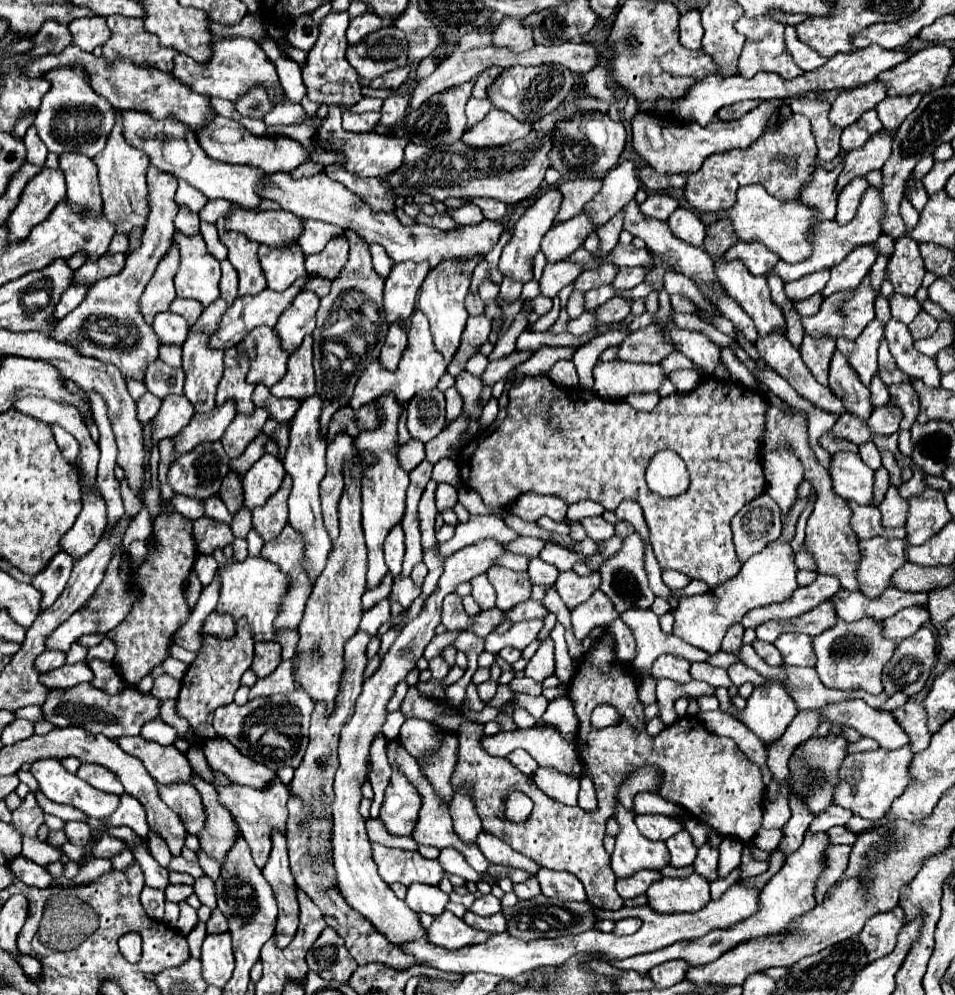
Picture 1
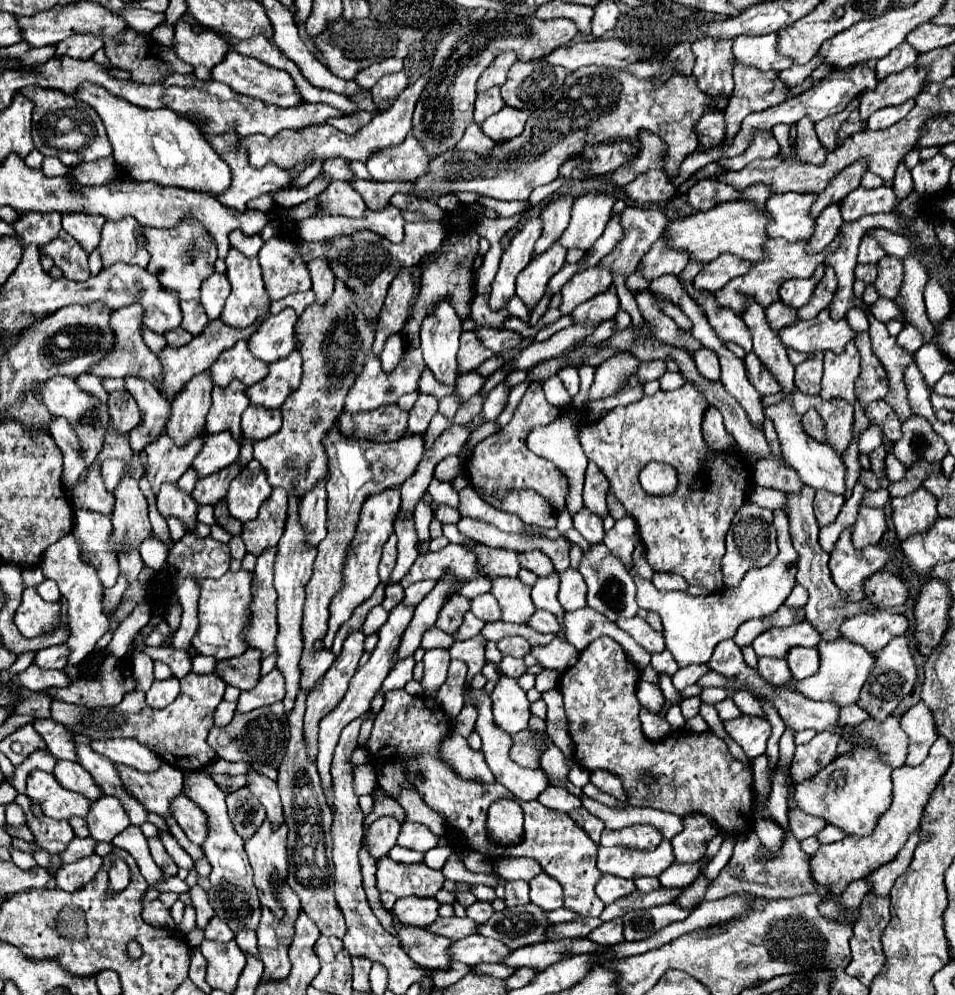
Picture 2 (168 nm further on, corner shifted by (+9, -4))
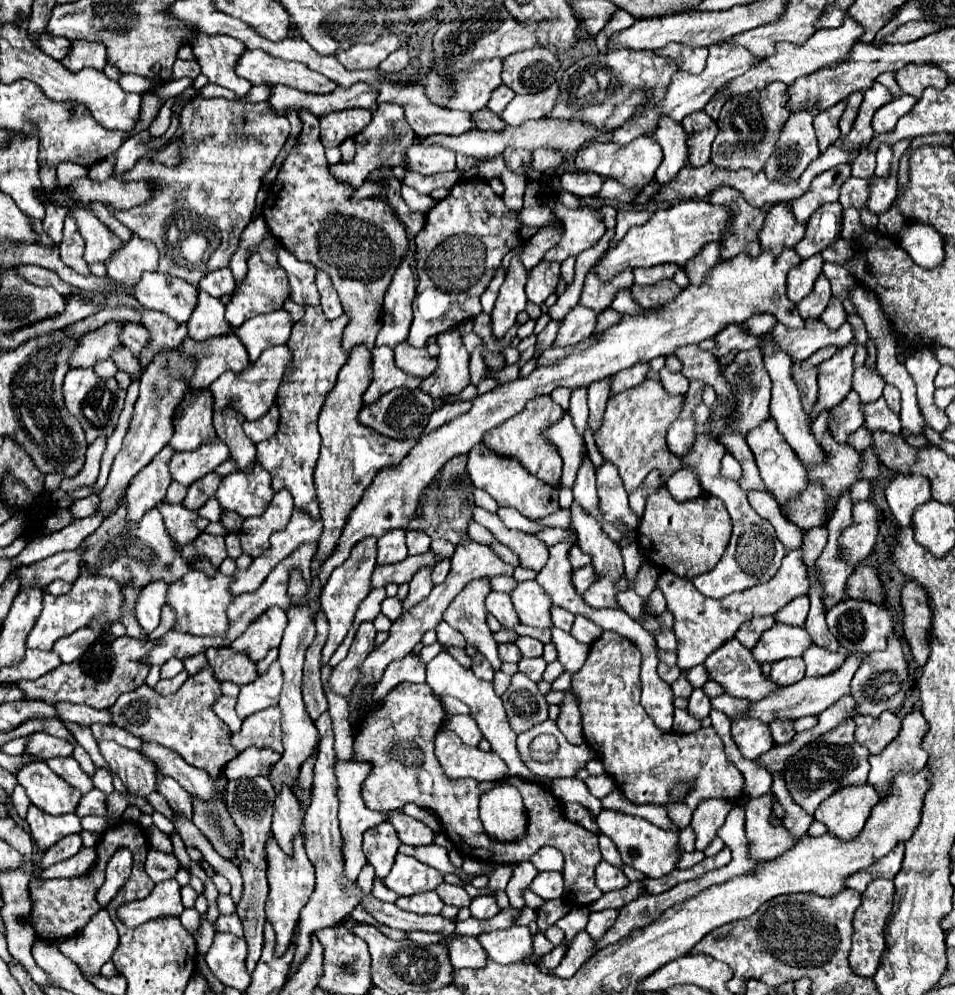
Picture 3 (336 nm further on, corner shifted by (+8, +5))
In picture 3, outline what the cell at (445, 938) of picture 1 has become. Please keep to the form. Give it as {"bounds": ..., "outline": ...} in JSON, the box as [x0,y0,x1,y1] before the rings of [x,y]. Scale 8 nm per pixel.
{"bounds":[477,926,533,964],"outline":[[[511,926],[511,928],[505,928],[505,930],[487,932],[485,936],[477,936],[477,940],[481,940],[483,948],[489,952],[489,958],[499,962],[499,964],[523,962],[525,958],[529,958],[533,954],[533,936],[531,936],[529,926]]]}

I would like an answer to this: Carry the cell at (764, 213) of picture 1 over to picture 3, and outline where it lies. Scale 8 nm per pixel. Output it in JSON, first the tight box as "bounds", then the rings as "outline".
{"bounds":[595,200,729,282],"outline":[[[685,200],[677,202],[671,208],[657,210],[651,214],[647,224],[633,226],[617,244],[611,248],[595,266],[595,274],[601,282],[609,282],[619,272],[631,268],[651,268],[657,264],[673,262],[677,266],[691,260],[707,242],[721,240],[729,224],[729,208],[713,206],[705,200]]]}

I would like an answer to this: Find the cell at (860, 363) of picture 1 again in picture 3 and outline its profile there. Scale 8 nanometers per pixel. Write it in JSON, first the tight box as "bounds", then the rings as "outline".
{"bounds":[809,342,855,420],"outline":[[[855,342],[841,348],[833,358],[819,364],[819,396],[809,420],[815,420],[821,412],[835,408],[851,390]]]}

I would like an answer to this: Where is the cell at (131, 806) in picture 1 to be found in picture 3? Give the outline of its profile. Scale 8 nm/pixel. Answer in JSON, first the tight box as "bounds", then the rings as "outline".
{"bounds":[75,788,107,818],"outline":[[[93,788],[87,794],[83,794],[81,796],[81,802],[79,802],[77,810],[75,810],[75,814],[79,818],[91,816],[91,814],[95,814],[95,816],[107,816],[107,810],[105,810],[105,794],[99,792],[97,788]]]}

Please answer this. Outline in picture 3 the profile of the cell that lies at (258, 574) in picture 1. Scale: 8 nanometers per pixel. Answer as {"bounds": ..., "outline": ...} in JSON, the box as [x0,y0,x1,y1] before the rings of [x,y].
{"bounds":[167,570,233,636],"outline":[[[189,570],[177,584],[169,584],[167,588],[167,606],[175,612],[173,630],[193,634],[193,636],[223,636],[227,630],[225,608],[231,604],[233,596],[229,592],[229,584],[233,578],[217,572],[215,578],[205,578],[203,572]]]}

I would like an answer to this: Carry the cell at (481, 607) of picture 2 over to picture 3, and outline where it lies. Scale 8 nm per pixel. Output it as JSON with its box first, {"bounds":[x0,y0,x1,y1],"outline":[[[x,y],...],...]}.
{"bounds":[487,592,519,628],"outline":[[[491,592],[487,596],[487,610],[503,624],[503,628],[513,628],[519,624],[519,616],[513,608],[513,602],[509,594],[503,592]]]}

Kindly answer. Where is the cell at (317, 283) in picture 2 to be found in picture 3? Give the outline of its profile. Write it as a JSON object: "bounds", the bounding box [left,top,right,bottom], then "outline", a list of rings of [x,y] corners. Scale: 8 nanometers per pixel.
{"bounds":[317,272,343,320],"outline":[[[317,272],[317,288],[319,288],[319,294],[321,294],[321,308],[323,308],[323,314],[327,316],[327,320],[335,320],[343,314],[343,308],[341,308],[341,302],[339,302],[339,296],[337,296],[337,290],[333,288],[329,276],[325,276],[325,272]]]}

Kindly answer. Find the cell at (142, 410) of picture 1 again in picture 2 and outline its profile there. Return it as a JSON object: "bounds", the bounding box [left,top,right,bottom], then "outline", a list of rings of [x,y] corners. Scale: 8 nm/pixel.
{"bounds":[108,389,140,433],"outline":[[[126,389],[110,393],[108,407],[110,407],[110,417],[114,421],[114,427],[120,433],[128,433],[140,423],[138,403],[132,399],[132,395]]]}

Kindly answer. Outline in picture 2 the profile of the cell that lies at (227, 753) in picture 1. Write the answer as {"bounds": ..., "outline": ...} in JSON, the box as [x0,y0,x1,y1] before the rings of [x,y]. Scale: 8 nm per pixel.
{"bounds":[246,769,282,825],"outline":[[[250,769],[246,777],[248,777],[246,789],[252,795],[258,797],[258,801],[266,809],[266,815],[272,821],[272,825],[280,825],[280,821],[282,821],[282,805],[280,805],[276,783],[272,779],[268,779],[266,775],[254,771],[254,769]]]}

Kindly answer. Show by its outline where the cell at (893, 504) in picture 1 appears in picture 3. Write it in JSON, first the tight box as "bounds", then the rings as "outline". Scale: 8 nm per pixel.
{"bounds":[839,500,879,564],"outline":[[[869,500],[857,502],[853,506],[853,524],[849,524],[839,536],[841,556],[845,558],[845,562],[859,564],[863,558],[869,556],[875,546],[877,526],[879,524],[875,506]]]}

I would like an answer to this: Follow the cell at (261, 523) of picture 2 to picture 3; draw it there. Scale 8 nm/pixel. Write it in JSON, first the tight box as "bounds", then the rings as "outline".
{"bounds":[239,490,295,558],"outline":[[[281,490],[273,496],[269,508],[261,516],[247,518],[239,532],[243,552],[253,558],[259,556],[261,552],[265,552],[269,548],[269,536],[273,532],[285,528],[293,508],[295,508],[295,504],[293,504],[291,494],[287,490]]]}

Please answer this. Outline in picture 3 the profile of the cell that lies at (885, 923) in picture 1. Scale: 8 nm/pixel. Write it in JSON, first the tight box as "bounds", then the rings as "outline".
{"bounds":[849,878,895,976],"outline":[[[883,878],[873,880],[869,884],[869,888],[863,892],[863,902],[857,908],[855,918],[853,918],[853,930],[855,932],[853,932],[853,948],[851,948],[851,956],[849,956],[849,966],[859,976],[875,976],[881,954],[887,948],[883,930],[885,930],[885,922],[887,922],[887,916],[889,916],[891,906],[893,906],[893,892],[895,892],[893,882],[883,880]]]}

